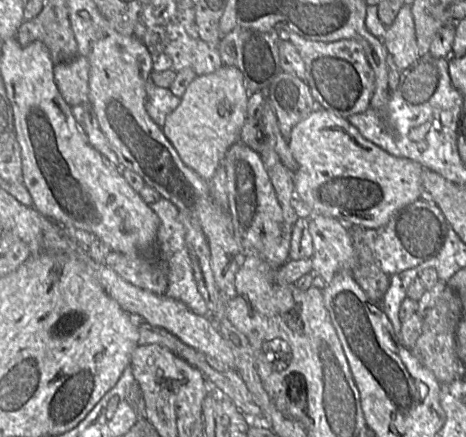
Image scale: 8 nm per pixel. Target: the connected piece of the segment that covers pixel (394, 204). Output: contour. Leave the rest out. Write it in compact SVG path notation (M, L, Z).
M315 109L306 118L298 122L291 130L288 146L294 159L298 163L298 169L294 174L294 196L297 200L304 203L312 215L323 215L336 218L348 227L357 225L366 229L377 229L386 225L395 212L421 199L423 196L421 174L424 168L419 163L408 158L396 157L389 154L381 147L364 138L359 130L350 123L349 119L338 116L332 112Z

